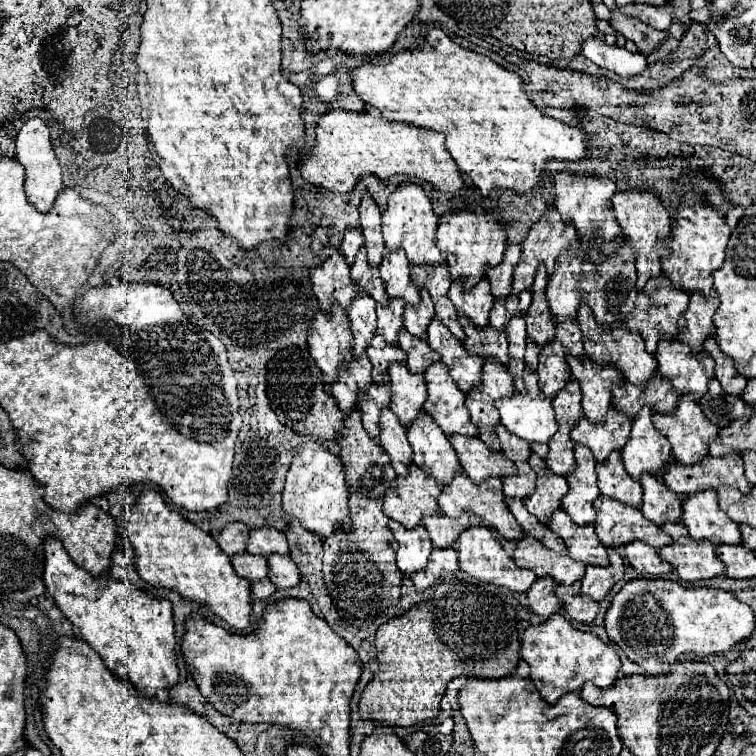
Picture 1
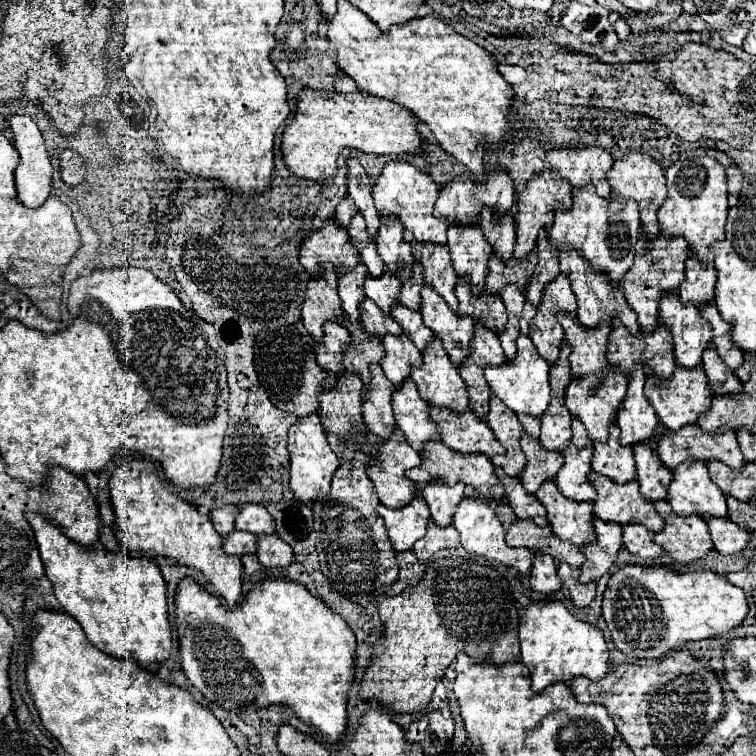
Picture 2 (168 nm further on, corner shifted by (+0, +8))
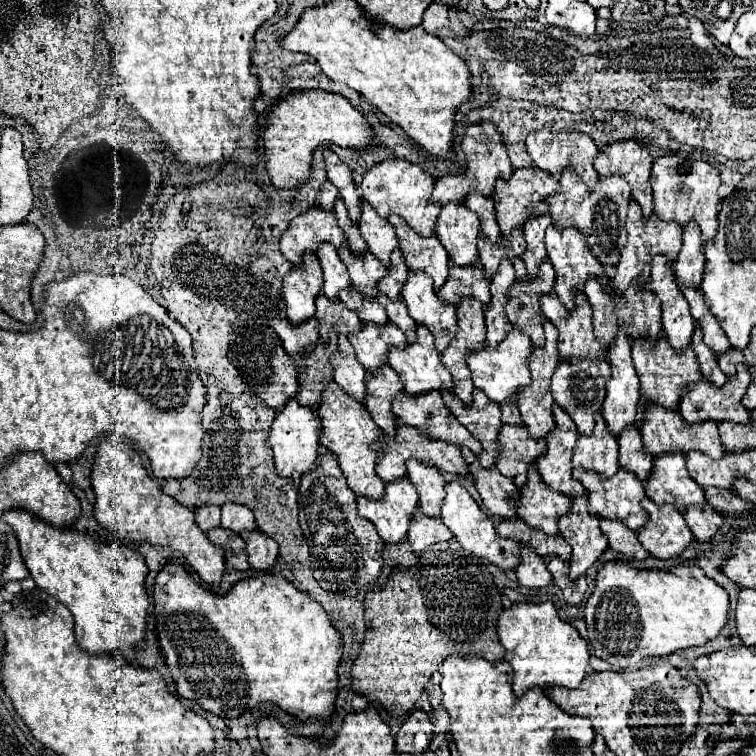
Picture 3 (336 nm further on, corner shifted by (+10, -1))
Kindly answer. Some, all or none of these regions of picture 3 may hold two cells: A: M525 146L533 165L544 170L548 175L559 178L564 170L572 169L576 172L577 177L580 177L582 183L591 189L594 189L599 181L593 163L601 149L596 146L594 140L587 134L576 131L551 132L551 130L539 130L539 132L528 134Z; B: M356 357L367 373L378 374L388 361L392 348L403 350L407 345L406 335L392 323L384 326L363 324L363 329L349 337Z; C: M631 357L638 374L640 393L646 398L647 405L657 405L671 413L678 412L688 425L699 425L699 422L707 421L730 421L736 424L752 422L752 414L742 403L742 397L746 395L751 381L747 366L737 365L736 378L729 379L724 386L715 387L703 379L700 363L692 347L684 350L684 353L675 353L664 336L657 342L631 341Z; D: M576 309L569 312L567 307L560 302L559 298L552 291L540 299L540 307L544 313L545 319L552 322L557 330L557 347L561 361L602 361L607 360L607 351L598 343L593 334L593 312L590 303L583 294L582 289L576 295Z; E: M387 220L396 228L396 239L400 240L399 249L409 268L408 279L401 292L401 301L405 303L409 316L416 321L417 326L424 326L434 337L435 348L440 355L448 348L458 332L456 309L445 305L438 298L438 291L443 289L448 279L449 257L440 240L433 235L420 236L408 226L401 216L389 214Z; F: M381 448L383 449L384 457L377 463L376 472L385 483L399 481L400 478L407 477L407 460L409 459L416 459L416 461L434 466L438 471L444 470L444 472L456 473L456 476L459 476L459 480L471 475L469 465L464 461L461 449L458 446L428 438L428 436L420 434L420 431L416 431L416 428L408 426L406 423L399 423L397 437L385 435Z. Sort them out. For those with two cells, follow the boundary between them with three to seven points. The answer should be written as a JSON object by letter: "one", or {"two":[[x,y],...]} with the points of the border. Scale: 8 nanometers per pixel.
{"A":"one","B":"one","C":{"two":[[702,379],[682,396],[678,411]]},"D":"one","E":{"two":[[409,271],[425,273],[431,279],[432,287],[437,292]]},"F":"one"}

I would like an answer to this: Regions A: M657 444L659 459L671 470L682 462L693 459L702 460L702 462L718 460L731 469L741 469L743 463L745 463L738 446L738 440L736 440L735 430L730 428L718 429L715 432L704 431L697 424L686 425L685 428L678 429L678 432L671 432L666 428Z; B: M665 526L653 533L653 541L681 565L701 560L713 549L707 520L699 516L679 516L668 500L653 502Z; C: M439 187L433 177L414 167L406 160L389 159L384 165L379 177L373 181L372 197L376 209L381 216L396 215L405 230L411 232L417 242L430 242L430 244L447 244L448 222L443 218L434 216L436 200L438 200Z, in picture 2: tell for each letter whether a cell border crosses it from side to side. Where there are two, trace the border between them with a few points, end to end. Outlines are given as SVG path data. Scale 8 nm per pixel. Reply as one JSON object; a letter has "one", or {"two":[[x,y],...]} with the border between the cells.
{"A":"one","B":"one","C":"one"}

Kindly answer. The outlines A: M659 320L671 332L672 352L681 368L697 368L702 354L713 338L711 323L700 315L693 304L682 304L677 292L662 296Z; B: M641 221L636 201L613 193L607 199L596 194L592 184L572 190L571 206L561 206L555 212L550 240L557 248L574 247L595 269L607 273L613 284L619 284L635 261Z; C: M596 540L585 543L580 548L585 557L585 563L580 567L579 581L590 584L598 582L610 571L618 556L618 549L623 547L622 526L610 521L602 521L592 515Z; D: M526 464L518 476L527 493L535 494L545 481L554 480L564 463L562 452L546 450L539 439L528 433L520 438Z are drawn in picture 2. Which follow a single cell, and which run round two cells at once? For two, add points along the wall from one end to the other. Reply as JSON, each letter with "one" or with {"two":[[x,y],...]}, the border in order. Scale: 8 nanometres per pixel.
{"A":"one","B":"one","C":"one","D":"one"}

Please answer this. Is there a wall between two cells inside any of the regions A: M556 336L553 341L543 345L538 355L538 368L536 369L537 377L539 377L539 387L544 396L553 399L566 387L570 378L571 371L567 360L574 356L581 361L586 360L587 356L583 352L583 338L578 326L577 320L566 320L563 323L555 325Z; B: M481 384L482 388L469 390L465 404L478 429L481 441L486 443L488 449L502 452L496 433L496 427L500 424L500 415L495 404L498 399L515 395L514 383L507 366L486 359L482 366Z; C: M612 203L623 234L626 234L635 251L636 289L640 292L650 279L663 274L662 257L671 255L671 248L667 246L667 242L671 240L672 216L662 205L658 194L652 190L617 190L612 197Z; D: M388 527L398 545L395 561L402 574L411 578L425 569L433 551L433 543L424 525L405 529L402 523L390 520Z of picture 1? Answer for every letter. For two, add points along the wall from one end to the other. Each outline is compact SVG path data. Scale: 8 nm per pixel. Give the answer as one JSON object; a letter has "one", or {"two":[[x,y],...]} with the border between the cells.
{"A":"one","B":"one","C":"one","D":"one"}

